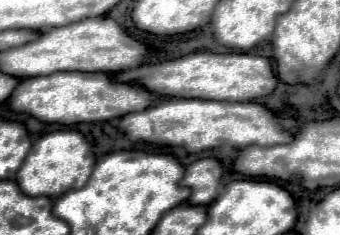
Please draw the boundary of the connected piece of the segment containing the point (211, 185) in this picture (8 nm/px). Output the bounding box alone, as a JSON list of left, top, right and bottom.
[180,158,222,206]

